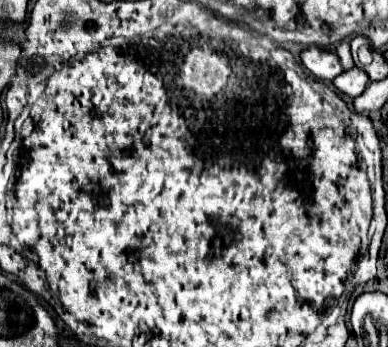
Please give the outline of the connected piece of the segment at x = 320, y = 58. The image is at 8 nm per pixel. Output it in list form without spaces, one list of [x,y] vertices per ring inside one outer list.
[[[309,46],[301,52],[303,66],[319,80],[331,82],[335,76],[343,72],[343,66],[339,62],[339,56],[333,48],[321,48],[321,46]]]

